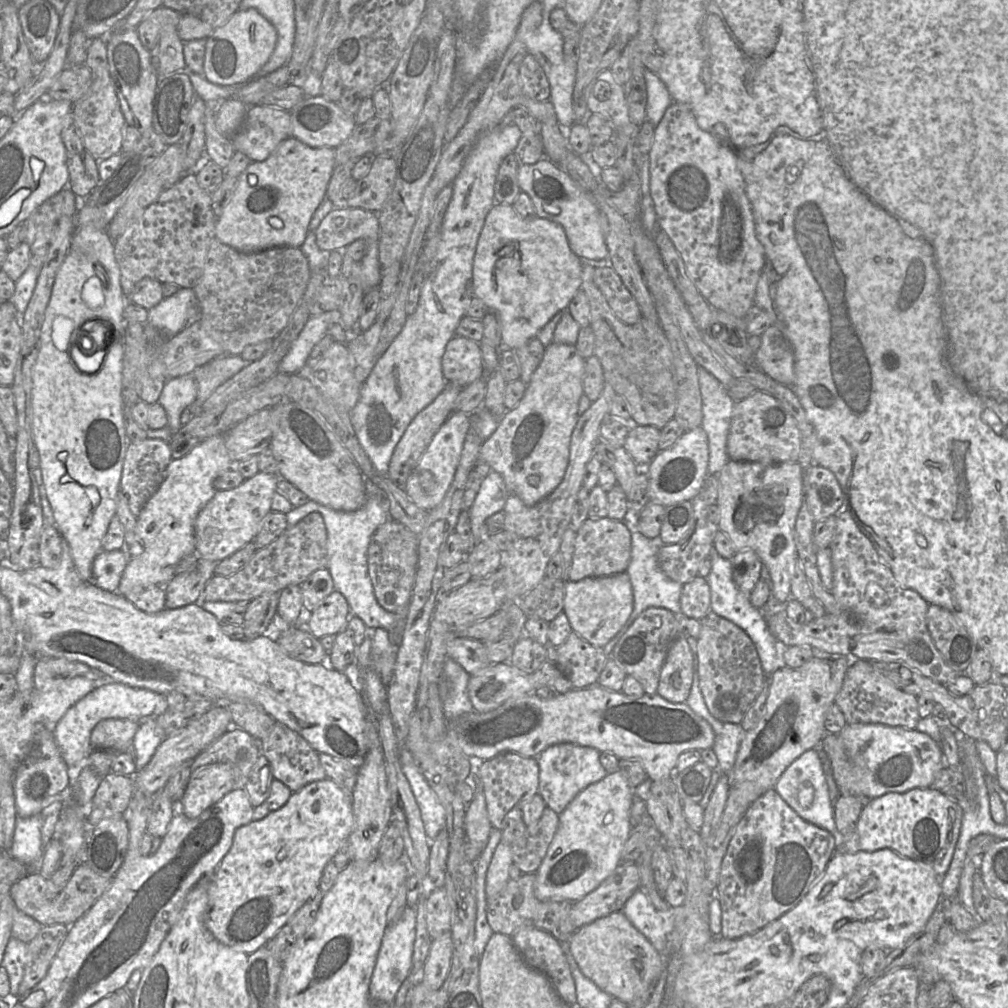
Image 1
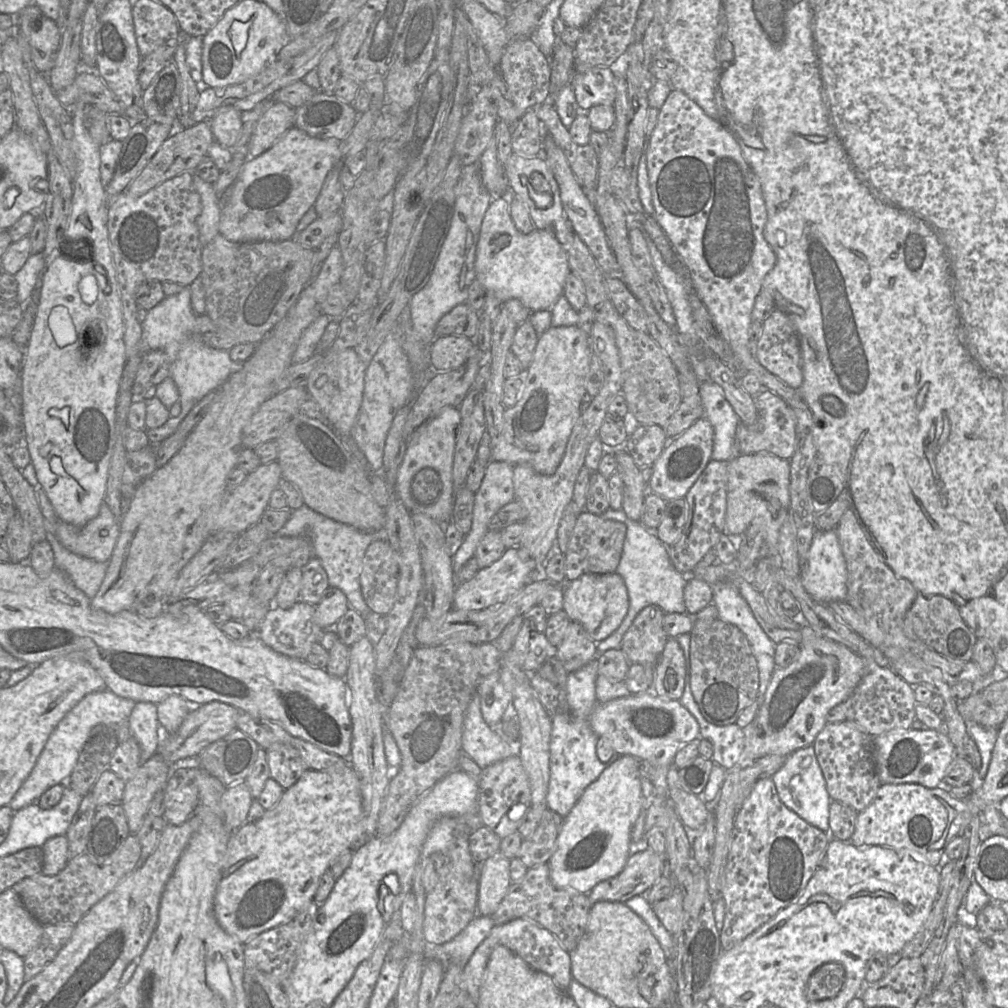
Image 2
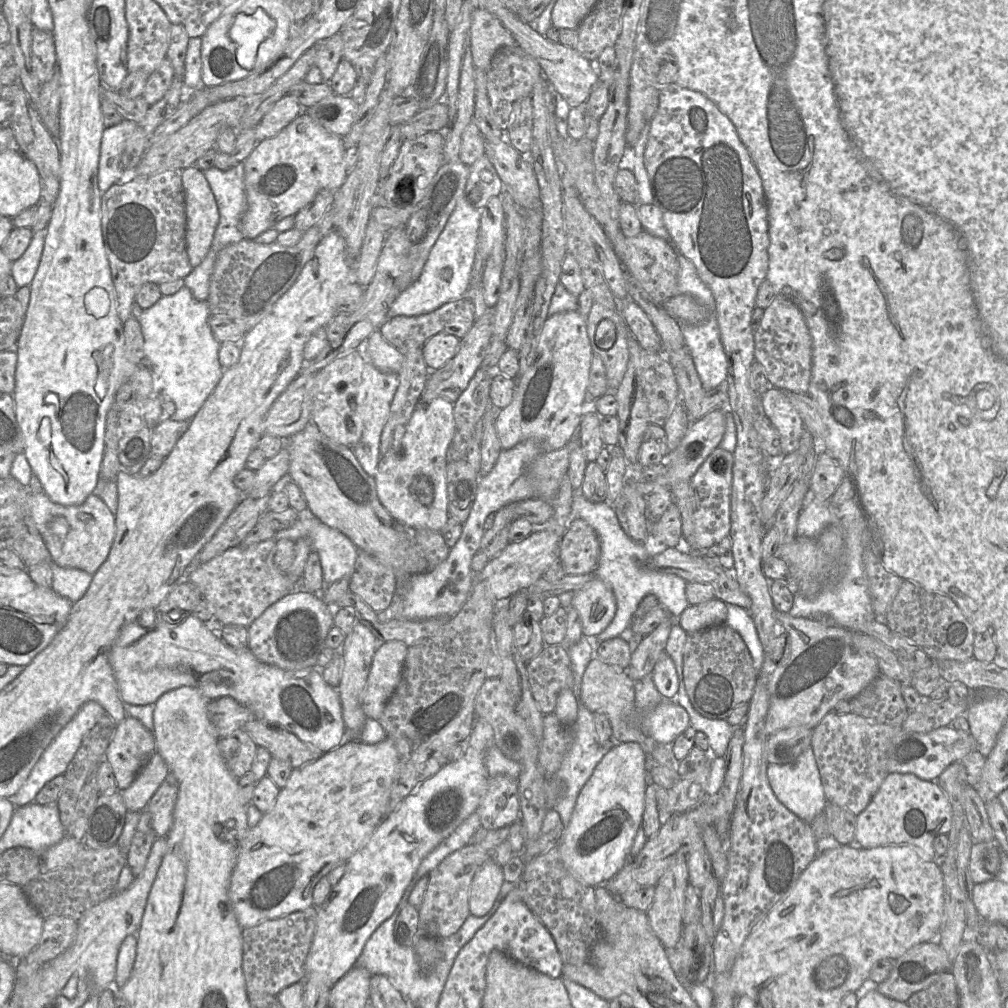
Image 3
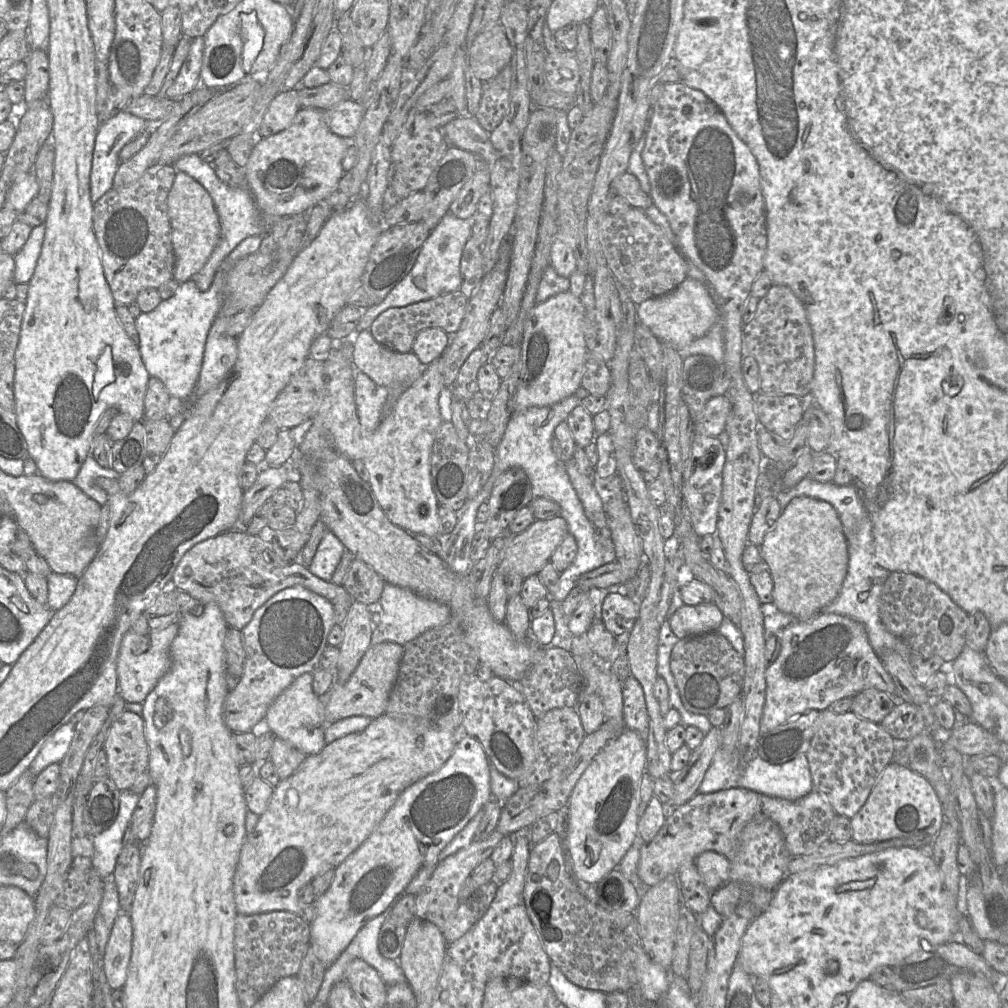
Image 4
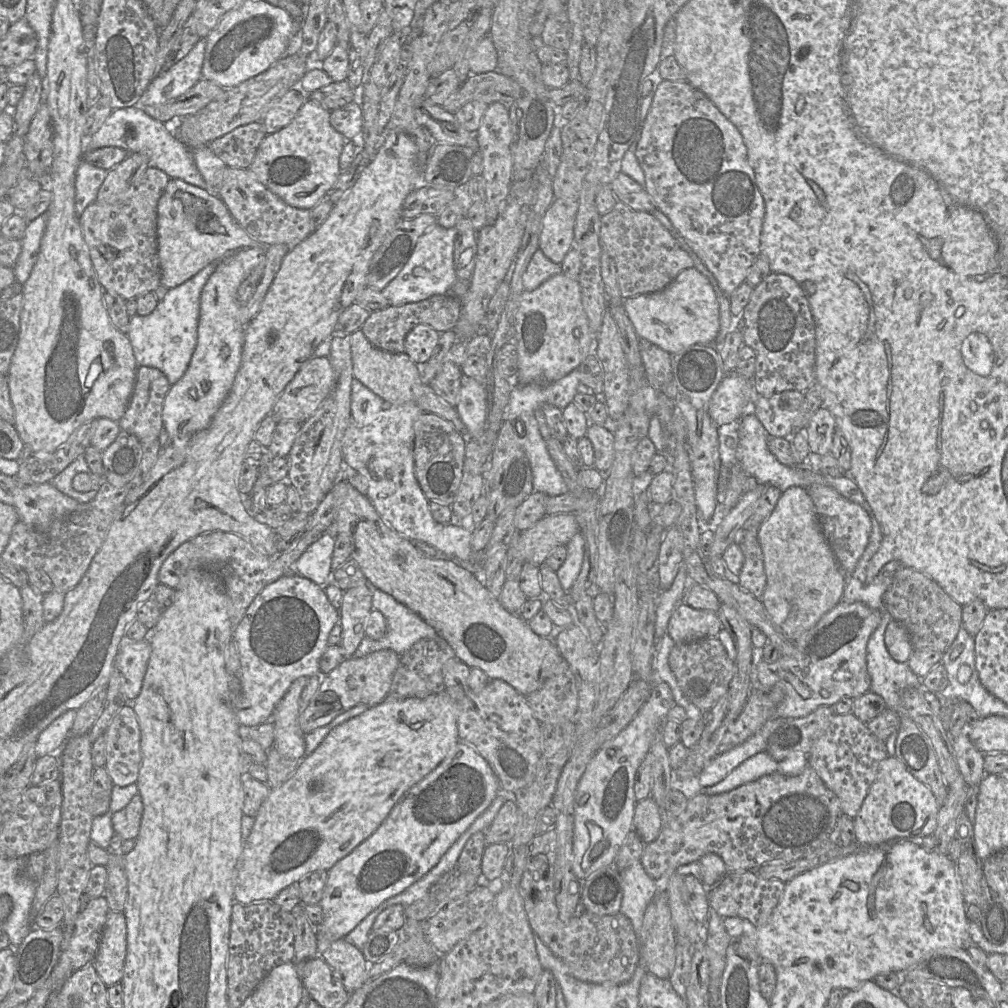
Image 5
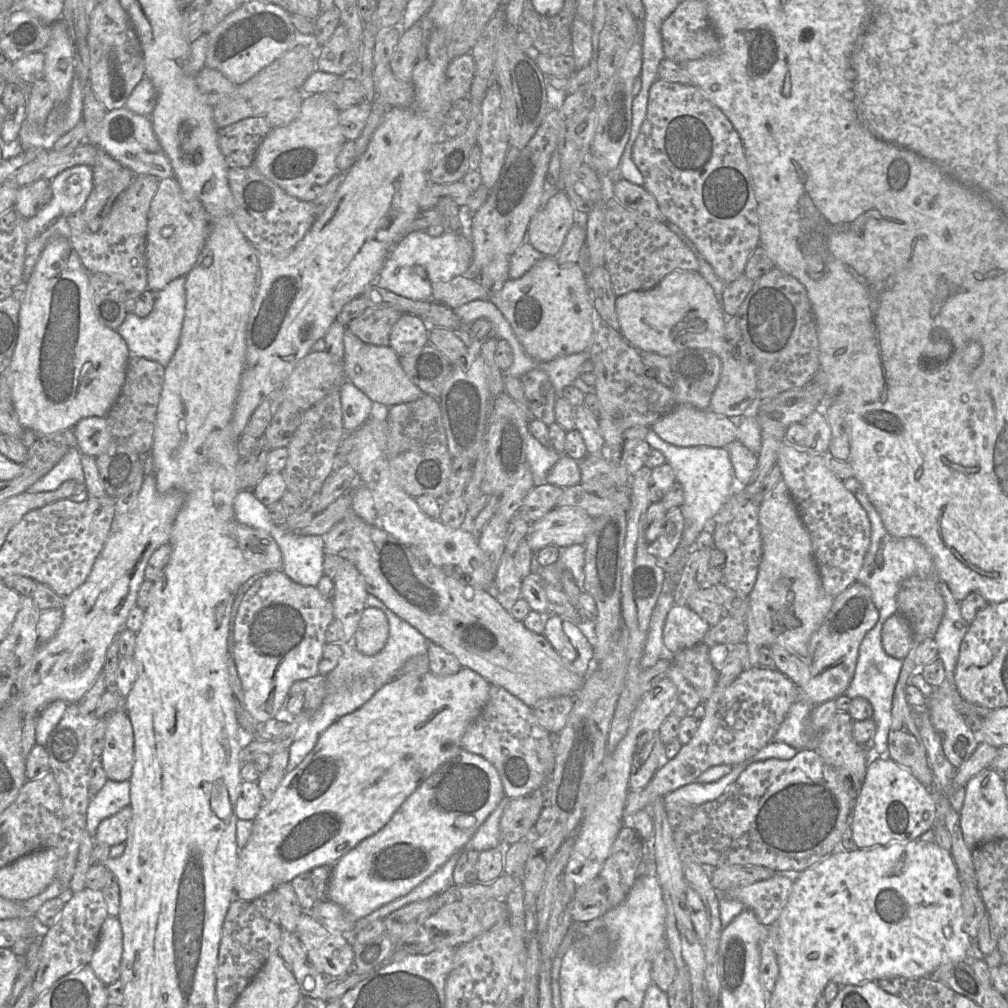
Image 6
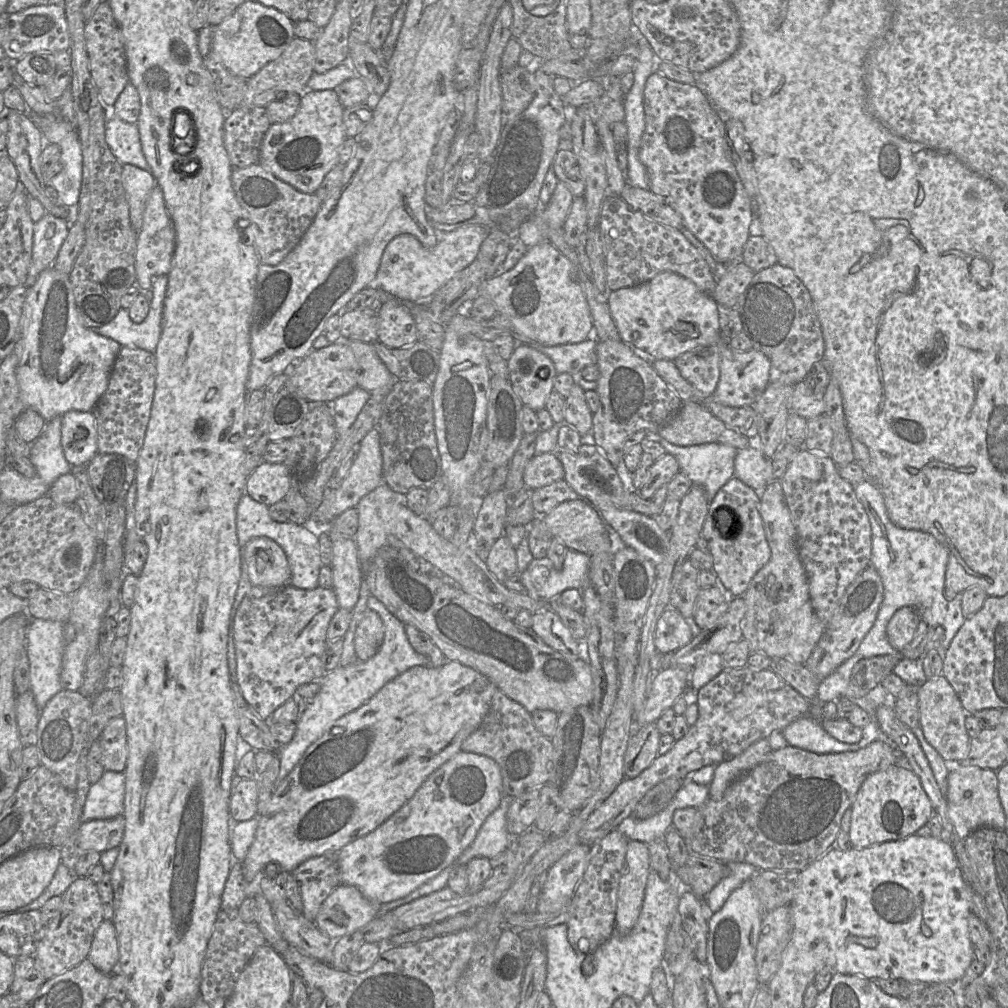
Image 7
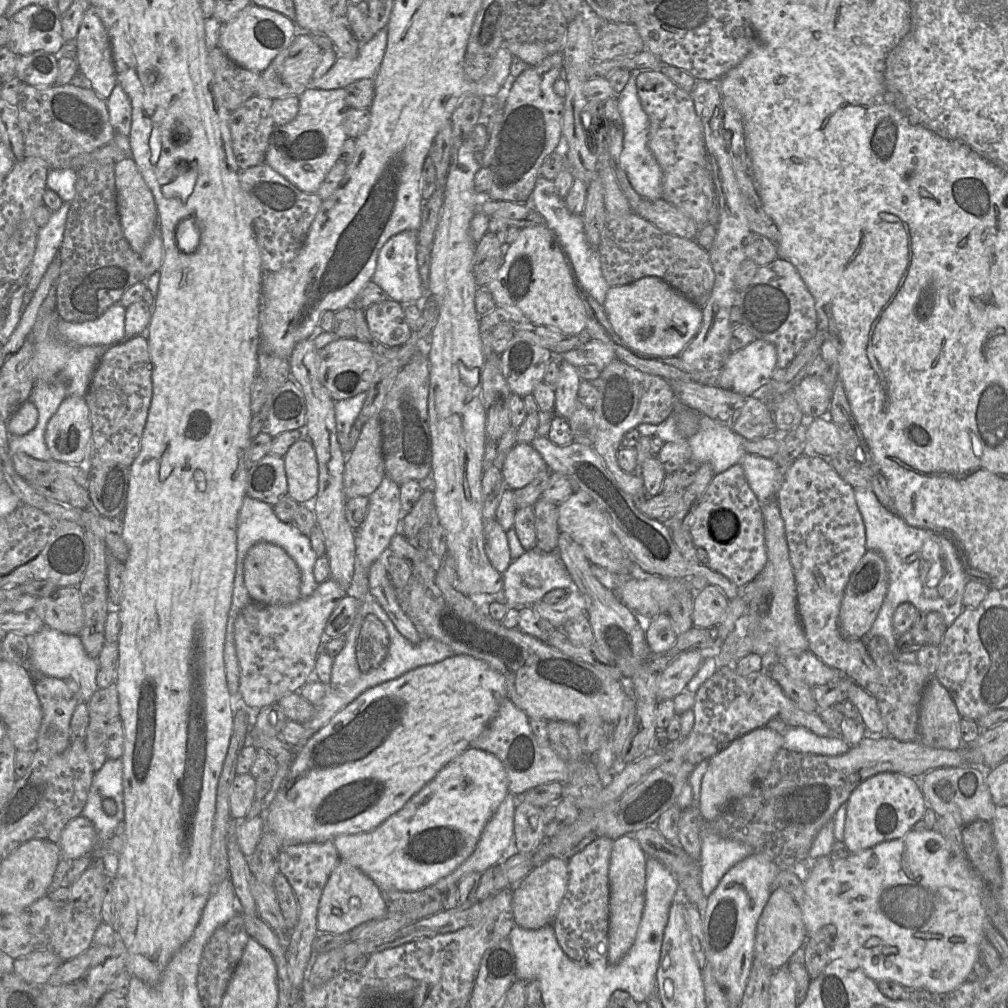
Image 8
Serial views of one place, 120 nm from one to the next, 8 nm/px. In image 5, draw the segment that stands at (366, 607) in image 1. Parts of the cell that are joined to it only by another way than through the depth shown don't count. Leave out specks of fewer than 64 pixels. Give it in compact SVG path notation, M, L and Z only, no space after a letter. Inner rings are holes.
M333 529L322 534L299 557L291 571L320 586L325 586L332 577L331 561L335 535Z

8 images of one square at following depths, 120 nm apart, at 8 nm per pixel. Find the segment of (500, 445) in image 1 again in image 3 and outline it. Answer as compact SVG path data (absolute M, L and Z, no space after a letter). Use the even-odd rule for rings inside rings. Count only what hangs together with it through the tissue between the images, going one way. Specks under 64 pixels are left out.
M578 310L547 317L528 355L528 367L517 378L511 403L498 410L496 429L502 449L534 439L542 443L544 451L558 450L577 439L592 353L586 319Z

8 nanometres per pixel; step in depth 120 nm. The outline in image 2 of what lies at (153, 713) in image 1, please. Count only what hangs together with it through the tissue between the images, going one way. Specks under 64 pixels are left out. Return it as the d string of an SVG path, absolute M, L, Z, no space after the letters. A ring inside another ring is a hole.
M108 688L83 697L51 733L34 768L9 803L13 812L37 802L40 796L50 787L66 783L82 749L90 738L91 731L95 727L115 726L120 722L128 721L135 705L134 700L120 697Z

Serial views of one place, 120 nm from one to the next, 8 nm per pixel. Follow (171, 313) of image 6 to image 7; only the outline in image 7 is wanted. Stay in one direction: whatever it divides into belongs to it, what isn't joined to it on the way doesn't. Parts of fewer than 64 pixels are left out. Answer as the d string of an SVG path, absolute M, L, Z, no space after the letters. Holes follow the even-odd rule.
M158 276L152 283L153 300L142 323L134 323L128 310L121 308L107 324L95 329L104 337L111 338L122 347L139 348L154 353L162 332L164 299L168 277Z

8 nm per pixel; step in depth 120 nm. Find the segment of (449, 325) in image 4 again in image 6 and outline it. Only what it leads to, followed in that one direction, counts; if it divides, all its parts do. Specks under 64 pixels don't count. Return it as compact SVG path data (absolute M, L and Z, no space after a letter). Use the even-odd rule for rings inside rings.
M368 307L359 317L351 320L346 329L364 343L389 346L392 328L402 314L391 308Z

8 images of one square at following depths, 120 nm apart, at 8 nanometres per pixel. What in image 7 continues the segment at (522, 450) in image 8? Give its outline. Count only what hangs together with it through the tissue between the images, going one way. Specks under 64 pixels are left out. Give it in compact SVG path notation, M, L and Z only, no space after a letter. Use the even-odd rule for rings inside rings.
M554 452L536 454L524 470L526 488L535 490L564 479L564 467Z

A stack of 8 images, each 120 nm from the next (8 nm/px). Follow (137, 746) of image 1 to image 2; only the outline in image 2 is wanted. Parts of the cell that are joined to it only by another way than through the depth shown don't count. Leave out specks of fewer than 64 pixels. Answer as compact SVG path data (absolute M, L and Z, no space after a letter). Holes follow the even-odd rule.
M136 702L129 716L130 733L139 744L142 762L156 754L163 742L157 715L157 704Z

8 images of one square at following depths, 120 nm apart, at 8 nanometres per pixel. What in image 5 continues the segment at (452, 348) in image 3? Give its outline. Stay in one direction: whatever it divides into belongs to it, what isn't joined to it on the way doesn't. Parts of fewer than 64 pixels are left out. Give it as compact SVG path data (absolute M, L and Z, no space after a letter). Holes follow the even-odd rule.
M426 324L412 328L405 337L405 353L416 364L426 363L437 346L440 333Z

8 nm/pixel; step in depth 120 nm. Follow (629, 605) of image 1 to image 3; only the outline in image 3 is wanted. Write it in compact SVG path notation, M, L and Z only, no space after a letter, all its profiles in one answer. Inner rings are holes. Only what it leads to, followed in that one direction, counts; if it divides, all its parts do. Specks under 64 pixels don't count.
M599 577L576 591L571 605L581 617L585 637L598 636L615 617L617 603L611 588Z

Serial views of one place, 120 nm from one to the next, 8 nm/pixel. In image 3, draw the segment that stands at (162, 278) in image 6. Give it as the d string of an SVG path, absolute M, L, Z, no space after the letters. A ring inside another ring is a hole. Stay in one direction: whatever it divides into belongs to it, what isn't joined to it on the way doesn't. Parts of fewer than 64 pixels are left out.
M196 166L182 171L186 204L186 249L190 264L198 267L211 250L220 214L203 172Z

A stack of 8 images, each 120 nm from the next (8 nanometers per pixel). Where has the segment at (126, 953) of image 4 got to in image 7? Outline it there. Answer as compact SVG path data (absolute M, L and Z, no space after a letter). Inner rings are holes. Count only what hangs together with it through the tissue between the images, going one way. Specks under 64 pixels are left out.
M103 919L95 931L87 958L106 975L118 972L119 947L113 921Z

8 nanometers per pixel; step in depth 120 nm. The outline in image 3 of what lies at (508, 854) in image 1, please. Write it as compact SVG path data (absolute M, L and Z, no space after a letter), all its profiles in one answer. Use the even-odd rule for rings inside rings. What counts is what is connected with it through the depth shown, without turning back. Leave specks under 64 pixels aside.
M493 858L475 873L469 894L470 914L482 917L493 907L504 884L503 868Z

